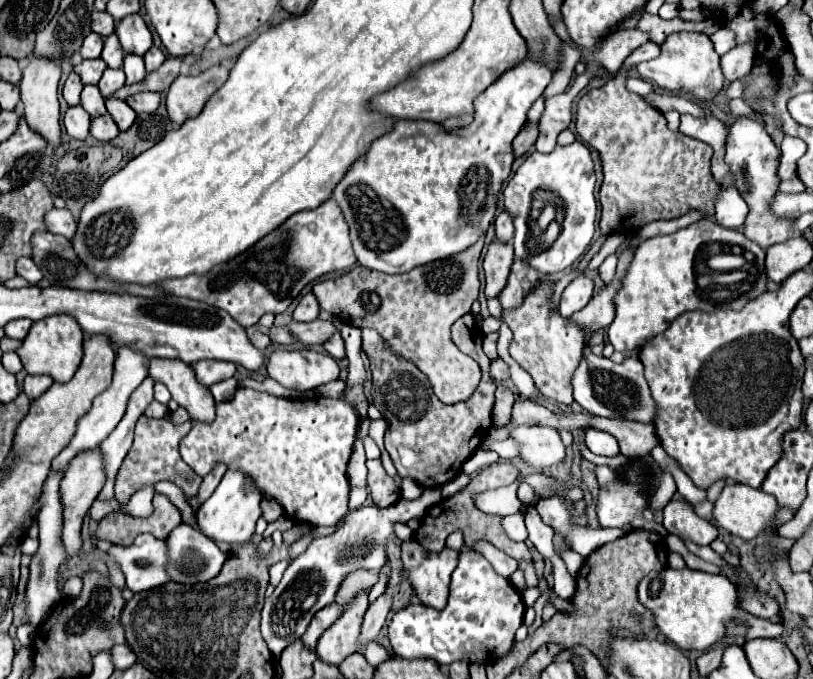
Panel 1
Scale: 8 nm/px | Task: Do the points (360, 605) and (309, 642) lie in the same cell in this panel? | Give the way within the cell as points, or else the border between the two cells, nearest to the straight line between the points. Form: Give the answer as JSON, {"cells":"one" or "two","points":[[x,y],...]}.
{"cells":"two","points":[[315,652],[318,639],[320,639],[320,637],[342,616],[342,613],[345,611],[345,608]]}

